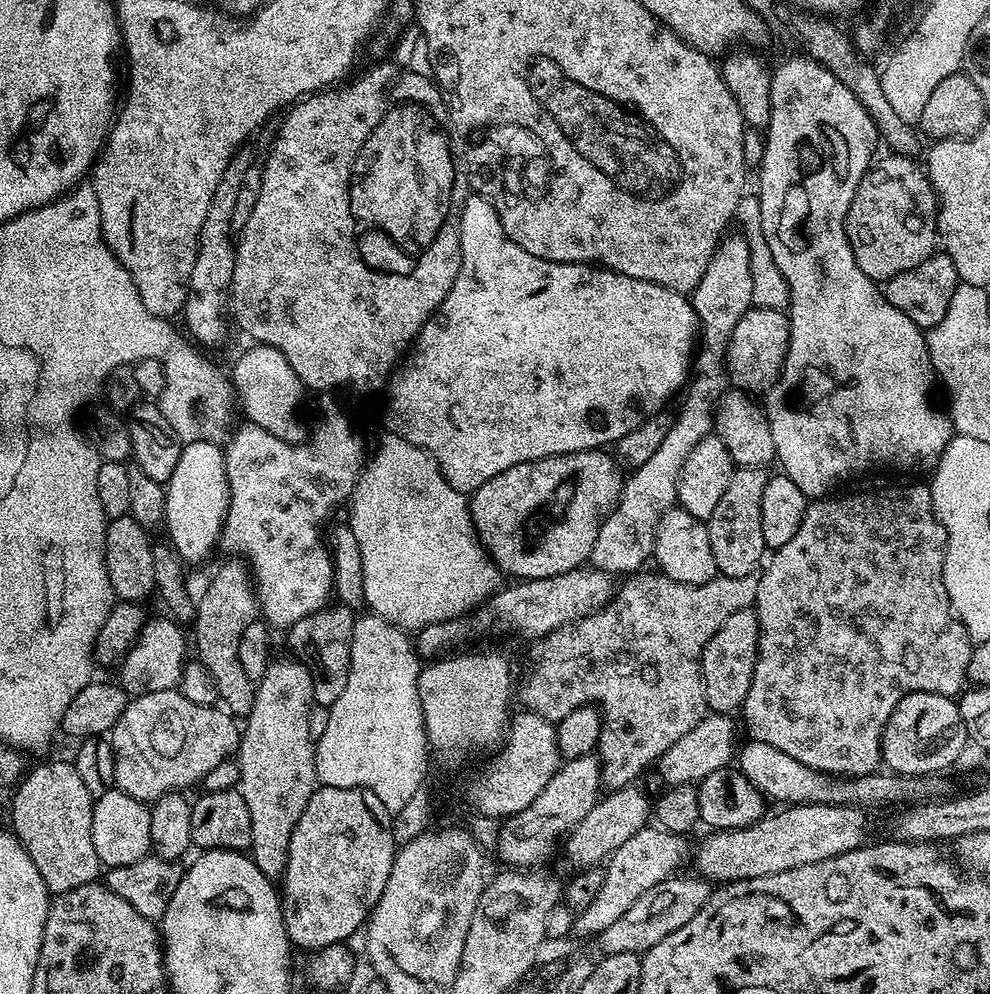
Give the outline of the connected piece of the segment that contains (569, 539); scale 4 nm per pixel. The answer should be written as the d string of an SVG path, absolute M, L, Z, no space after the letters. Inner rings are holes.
M591 448L588 452L571 452L565 456L550 454L544 460L510 466L510 470L494 474L490 482L471 493L472 520L491 559L500 565L501 573L508 575L509 572L512 578L520 580L566 574L580 568L583 560L585 563L591 557L598 530L602 530L602 522L616 508L625 479L625 473L618 467L611 451Z

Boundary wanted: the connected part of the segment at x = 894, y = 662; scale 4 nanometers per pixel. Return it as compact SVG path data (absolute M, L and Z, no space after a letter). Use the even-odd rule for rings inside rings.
M927 483L912 484L909 488L892 488L889 492L852 492L849 496L836 495L832 494L827 498L816 498L809 503L802 518L802 526L798 526L798 534L794 534L794 538L790 538L790 542L786 542L786 546L775 549L771 553L772 561L770 561L770 556L770 559L763 565L762 571L759 573L760 585L758 586L754 611L756 617L760 619L760 649L756 655L754 678L750 682L750 694L746 694L746 698L744 699L742 715L745 716L744 724L748 727L748 736L751 739L758 742L770 743L775 749L782 750L785 754L790 754L790 758L798 758L798 762L802 762L802 766L810 766L810 770L818 770L831 776L869 776L870 773L877 771L881 767L880 743L882 742L882 734L886 730L886 722L890 718L894 706L898 706L898 702L902 702L902 698L906 698L906 694L933 692L939 696L956 698L965 691L966 681L968 680L968 663L970 662L970 654L974 647L974 641L968 635L963 622L960 621L960 617L953 612L952 603L944 585L944 559L946 558L946 550L948 549L948 532L942 527L939 518L936 516L936 511L932 505L931 487Z

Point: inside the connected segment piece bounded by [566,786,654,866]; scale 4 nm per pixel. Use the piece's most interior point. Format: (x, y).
(621, 815)

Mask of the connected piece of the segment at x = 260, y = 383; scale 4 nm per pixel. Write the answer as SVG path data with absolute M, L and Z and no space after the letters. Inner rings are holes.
M253 343L230 368L232 385L236 387L239 405L251 423L262 426L270 434L282 438L288 444L299 444L305 439L304 428L296 417L300 399L306 395L303 382L290 366L290 362L277 348L269 344Z

